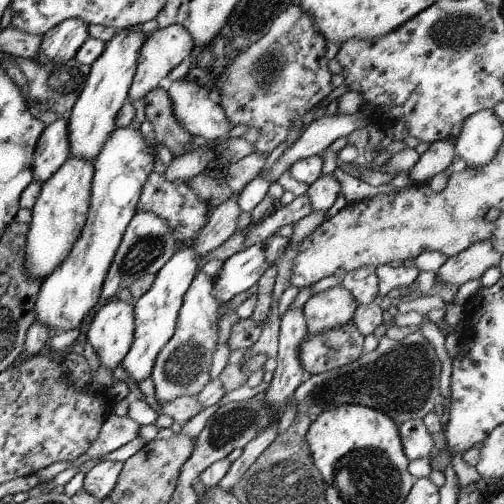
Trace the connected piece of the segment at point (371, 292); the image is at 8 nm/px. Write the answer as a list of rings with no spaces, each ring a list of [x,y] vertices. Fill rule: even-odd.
[[[366,265],[351,270],[344,275],[341,286],[351,294],[351,297],[356,301],[356,305],[377,301],[378,281],[375,270],[376,266]]]

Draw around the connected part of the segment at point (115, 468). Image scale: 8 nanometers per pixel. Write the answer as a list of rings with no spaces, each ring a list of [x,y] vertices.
[[[98,462],[84,474],[82,490],[91,497],[104,499],[115,487],[122,467],[123,462]]]

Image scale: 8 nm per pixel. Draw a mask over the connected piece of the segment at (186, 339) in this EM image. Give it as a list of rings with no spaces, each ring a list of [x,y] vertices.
[[[200,271],[193,278],[182,297],[173,335],[159,350],[150,373],[155,390],[155,399],[158,404],[161,401],[169,401],[181,396],[195,395],[208,382],[211,354],[215,350],[215,342],[218,340],[215,311],[219,305],[212,298],[213,282],[214,278]]]

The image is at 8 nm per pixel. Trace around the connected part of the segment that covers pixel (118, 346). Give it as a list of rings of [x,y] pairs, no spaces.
[[[114,297],[93,314],[85,338],[91,346],[92,358],[112,372],[129,351],[133,334],[132,305]]]

